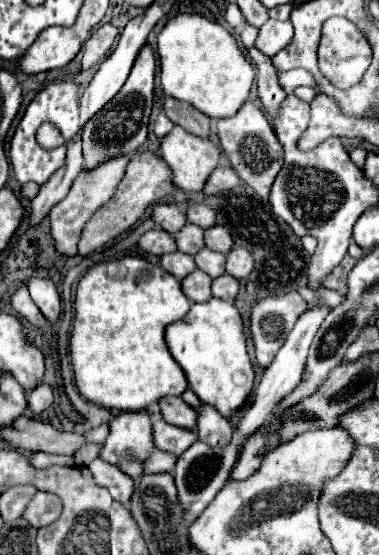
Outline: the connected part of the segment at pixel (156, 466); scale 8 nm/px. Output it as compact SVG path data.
M156 450L150 460L146 462L146 472L148 474L156 474L156 472L172 472L172 468L176 466L176 460L178 456L172 456L170 452L162 452L162 450Z

